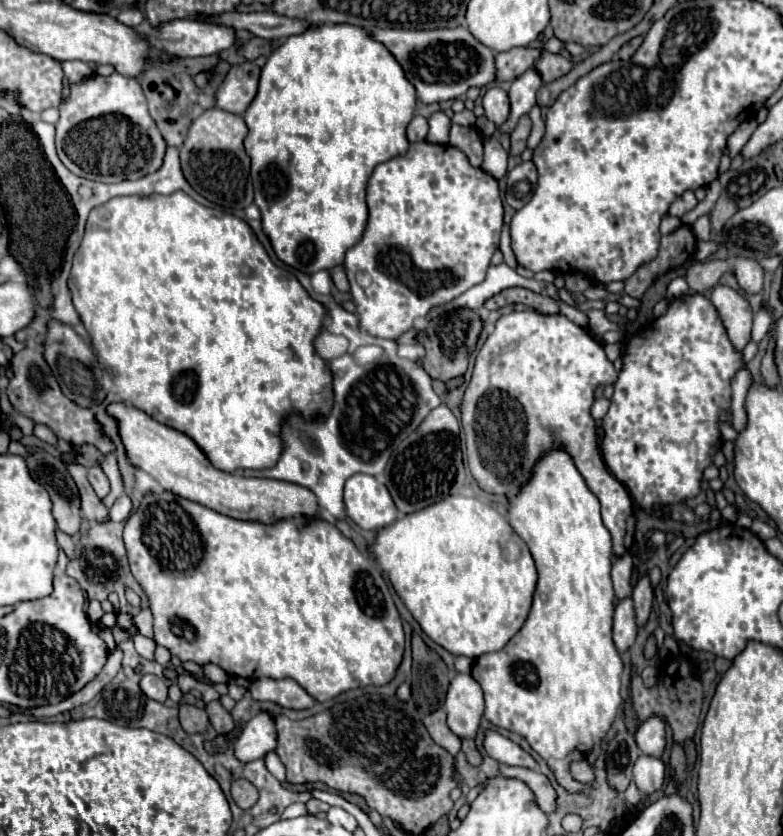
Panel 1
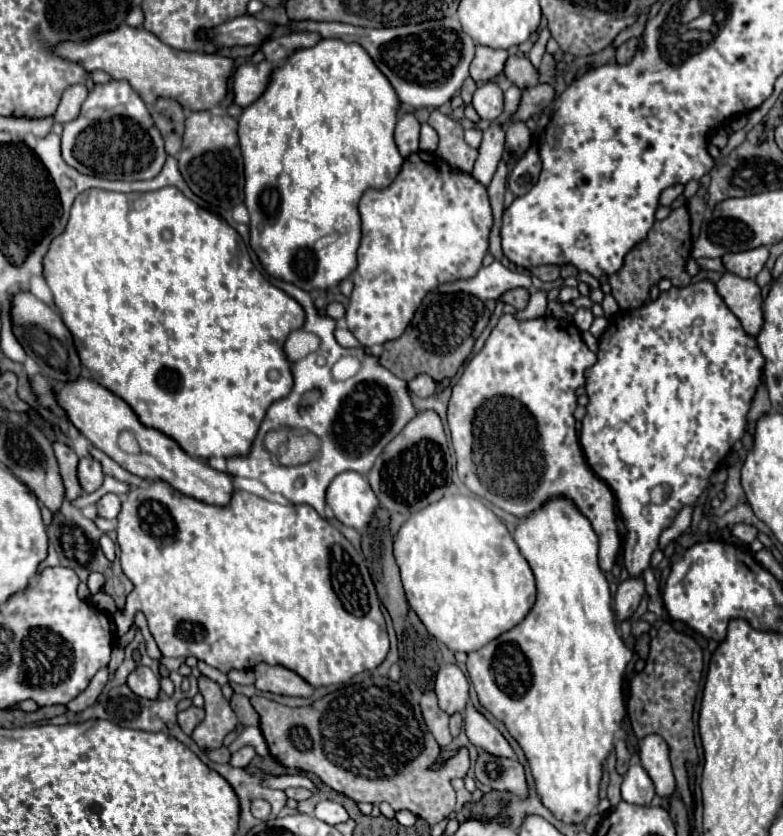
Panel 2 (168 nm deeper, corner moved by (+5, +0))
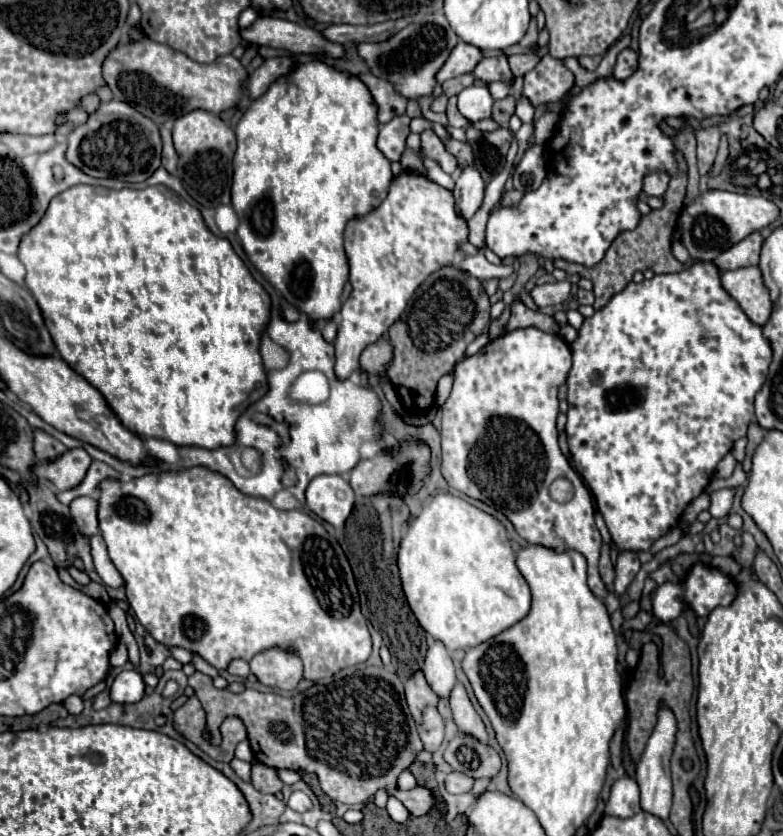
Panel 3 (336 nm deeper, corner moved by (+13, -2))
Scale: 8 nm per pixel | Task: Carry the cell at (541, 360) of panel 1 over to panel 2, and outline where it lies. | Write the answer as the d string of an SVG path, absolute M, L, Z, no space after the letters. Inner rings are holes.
M503 315L499 319L499 323L495 325L495 329L491 331L489 339L485 341L483 349L479 353L473 355L473 359L469 361L469 365L465 367L461 379L457 381L457 385L453 387L453 395L449 399L449 411L447 411L447 423L449 423L449 431L451 431L451 443L453 443L453 449L455 449L455 457L457 457L457 475L459 479L463 481L463 485L473 491L475 495L479 495L481 499L487 499L491 501L493 505L501 507L503 511L519 517L519 519L525 519L527 515L531 515L533 511L537 511L541 505L545 505L547 501L551 499L557 499L557 497L565 497L569 501L575 503L575 507L589 519L593 531L597 533L599 537L599 567L601 571L611 571L613 563L615 563L615 557L619 553L619 547L621 547L621 539L619 539L619 533L617 533L617 525L615 525L615 499L613 499L613 493L611 489L589 469L589 465L585 463L585 457L581 453L581 447L579 447L579 439L577 439L577 431L575 431L575 419L573 419L573 411L577 407L577 397L575 397L575 389L585 385L585 367L591 367L593 365L593 359L595 353L591 353L587 349L587 345L583 343L581 339L581 331L577 329L577 325L569 319L553 319L553 317L539 317L539 319L529 319L529 321L517 321L515 315Z

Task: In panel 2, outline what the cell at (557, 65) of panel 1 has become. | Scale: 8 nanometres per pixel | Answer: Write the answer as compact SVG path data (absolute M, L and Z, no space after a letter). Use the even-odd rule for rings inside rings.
M509 55L509 59L505 61L505 69L503 75L517 85L519 89L527 89L527 87L535 87L537 85L537 71L533 69L531 61L527 57L519 57L519 55Z

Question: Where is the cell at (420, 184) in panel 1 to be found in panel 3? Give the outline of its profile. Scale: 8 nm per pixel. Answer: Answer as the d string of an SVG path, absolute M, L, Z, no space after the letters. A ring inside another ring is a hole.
M403 169L393 177L387 197L371 213L353 217L345 229L345 251L351 267L351 295L341 307L341 327L335 339L335 373L347 379L357 367L363 349L381 339L401 317L417 285L445 265L463 257L461 245L469 241L469 225L455 209L453 191L433 183L421 173Z

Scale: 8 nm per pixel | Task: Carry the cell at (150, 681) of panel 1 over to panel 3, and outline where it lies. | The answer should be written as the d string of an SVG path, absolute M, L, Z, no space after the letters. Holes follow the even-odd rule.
M135 669L121 671L111 685L111 699L115 703L137 703L145 695L143 675Z

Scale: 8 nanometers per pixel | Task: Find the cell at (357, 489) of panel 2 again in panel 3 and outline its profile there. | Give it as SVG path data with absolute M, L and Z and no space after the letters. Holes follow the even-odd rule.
M319 475L307 487L307 507L331 523L333 527L343 527L353 505L355 493L349 481L341 475Z

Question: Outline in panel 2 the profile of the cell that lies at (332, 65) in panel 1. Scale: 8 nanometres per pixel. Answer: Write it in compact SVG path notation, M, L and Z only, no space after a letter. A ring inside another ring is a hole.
M323 39L311 49L299 49L295 51L287 61L283 61L271 75L267 91L251 103L243 115L239 117L239 145L243 151L243 163L245 163L245 207L249 207L251 215L251 247L255 255L259 257L259 263L263 269L281 281L293 283L299 289L311 293L315 289L327 291L337 287L343 279L347 279L355 267L357 267L357 249L361 239L361 219L357 213L357 203L361 195L367 189L385 189L393 183L397 173L401 171L403 157L397 151L397 145L393 141L393 129L397 123L397 109L399 99L393 87L389 87L389 81L381 71L377 71L373 59L369 59L367 51L357 43L343 43L341 39Z

